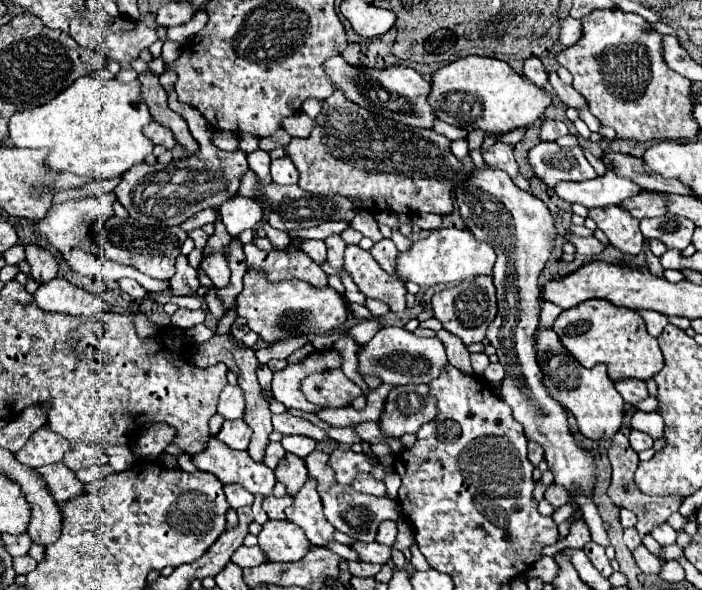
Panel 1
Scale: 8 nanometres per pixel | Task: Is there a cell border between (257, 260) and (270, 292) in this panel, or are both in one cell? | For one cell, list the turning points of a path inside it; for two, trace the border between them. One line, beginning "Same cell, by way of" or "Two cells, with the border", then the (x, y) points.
Two cells, with the border (248, 270), (262, 271), (265, 277), (272, 282), (300, 279), (318, 288), (325, 288), (328, 285)

